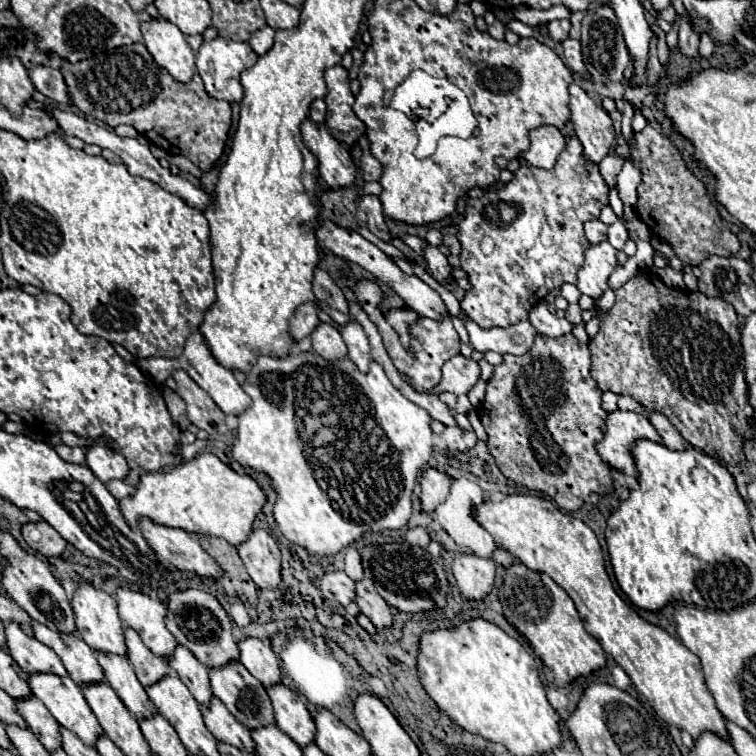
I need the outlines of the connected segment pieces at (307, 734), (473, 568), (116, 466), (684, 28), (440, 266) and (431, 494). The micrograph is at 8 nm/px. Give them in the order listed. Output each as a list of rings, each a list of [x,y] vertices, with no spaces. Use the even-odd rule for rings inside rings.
[[[284,684],[268,688],[268,694],[274,704],[276,726],[282,728],[282,732],[286,732],[300,748],[312,744],[316,736],[316,724],[298,694]]]
[[[456,554],[452,562],[452,572],[458,590],[470,600],[484,600],[494,584],[496,562],[490,558],[480,558],[474,554]]]
[[[94,444],[86,452],[86,464],[94,472],[94,476],[104,484],[108,484],[114,478],[124,480],[128,476],[126,458],[114,450],[106,448],[104,444]]]
[[[682,16],[680,40],[678,40],[680,52],[682,52],[684,56],[688,56],[688,58],[696,58],[696,54],[698,54],[698,44],[700,44],[700,36],[694,32],[694,28],[690,28],[688,16]]]
[[[428,246],[426,252],[424,252],[424,260],[426,260],[426,264],[428,264],[430,274],[432,274],[440,284],[446,284],[448,280],[452,280],[452,268],[450,268],[446,256],[444,256],[438,248]]]
[[[428,468],[420,478],[422,510],[434,512],[434,508],[446,500],[450,486],[452,486],[452,478],[448,474],[434,470],[434,468]]]

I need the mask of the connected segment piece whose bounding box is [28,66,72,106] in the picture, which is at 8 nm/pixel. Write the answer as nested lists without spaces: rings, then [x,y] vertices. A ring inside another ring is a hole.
[[[36,66],[28,74],[30,74],[38,92],[42,92],[50,100],[56,100],[64,106],[72,104],[72,98],[68,96],[68,86],[66,86],[60,70],[54,70],[54,68],[48,68],[48,66]]]

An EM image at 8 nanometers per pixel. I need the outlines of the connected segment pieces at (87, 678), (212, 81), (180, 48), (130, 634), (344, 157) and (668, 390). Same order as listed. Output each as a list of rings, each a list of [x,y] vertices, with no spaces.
[[[34,622],[32,626],[34,636],[62,658],[62,664],[78,686],[104,682],[104,672],[96,660],[96,654],[84,640],[80,640],[76,634],[54,632],[38,622]]]
[[[220,36],[214,38],[212,42],[208,42],[206,58],[200,62],[204,90],[212,98],[240,102],[244,94],[240,84],[240,72],[250,68],[256,60],[258,54],[248,42],[234,42]]]
[[[154,18],[150,22],[142,22],[142,34],[148,52],[176,80],[186,82],[196,74],[194,52],[176,24],[164,18]]]
[[[126,628],[126,646],[128,646],[128,660],[134,666],[134,672],[144,688],[156,684],[168,674],[168,662],[160,656],[154,656],[146,644],[142,642],[140,634],[132,628]]]
[[[310,118],[302,122],[302,140],[318,158],[320,178],[330,188],[348,188],[356,178],[356,166],[348,150],[330,134],[326,124],[316,124]]]
[[[640,272],[616,290],[616,304],[588,346],[592,352],[590,374],[600,390],[632,396],[646,410],[664,414],[694,448],[702,448],[726,464],[744,462],[742,448],[754,410],[748,404],[740,328],[732,304],[700,292],[672,290],[656,274]]]

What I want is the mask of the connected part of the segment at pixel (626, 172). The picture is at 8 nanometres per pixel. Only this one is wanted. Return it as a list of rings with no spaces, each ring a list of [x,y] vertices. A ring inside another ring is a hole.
[[[628,158],[618,174],[618,184],[616,184],[618,196],[624,202],[624,220],[636,218],[636,188],[640,184],[640,178],[642,178],[640,170],[634,166],[632,158]]]

